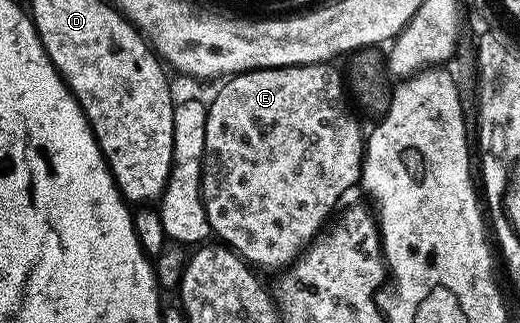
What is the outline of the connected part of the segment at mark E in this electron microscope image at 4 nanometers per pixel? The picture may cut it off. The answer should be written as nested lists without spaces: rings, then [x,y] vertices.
[[[326,62],[310,63],[300,67],[266,67],[260,71],[243,71],[240,75],[230,76],[222,84],[224,87],[216,93],[215,100],[210,100],[205,121],[203,176],[200,179],[204,209],[214,238],[219,238],[216,240],[222,241],[231,250],[236,251],[252,268],[264,267],[267,271],[275,271],[274,273],[290,268],[291,264],[311,246],[316,236],[324,230],[325,224],[332,218],[331,210],[336,209],[341,193],[349,186],[360,182],[365,131],[359,128],[358,121],[351,116],[351,111],[347,108],[349,99],[345,94],[344,76],[340,72],[338,75],[331,67],[334,66]]]

